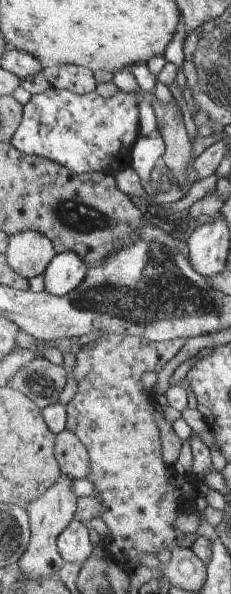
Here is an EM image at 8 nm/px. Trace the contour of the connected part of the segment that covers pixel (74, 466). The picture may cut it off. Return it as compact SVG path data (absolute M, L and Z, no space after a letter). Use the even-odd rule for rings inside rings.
M65 430L56 443L57 461L62 472L71 479L86 479L91 473L91 460L85 444L77 434Z

